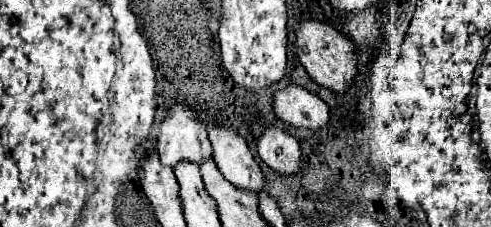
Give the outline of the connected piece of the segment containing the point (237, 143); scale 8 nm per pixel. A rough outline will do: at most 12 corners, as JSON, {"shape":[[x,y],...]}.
{"shape":[[207,124],[221,174],[265,190],[247,142],[227,124]]}

